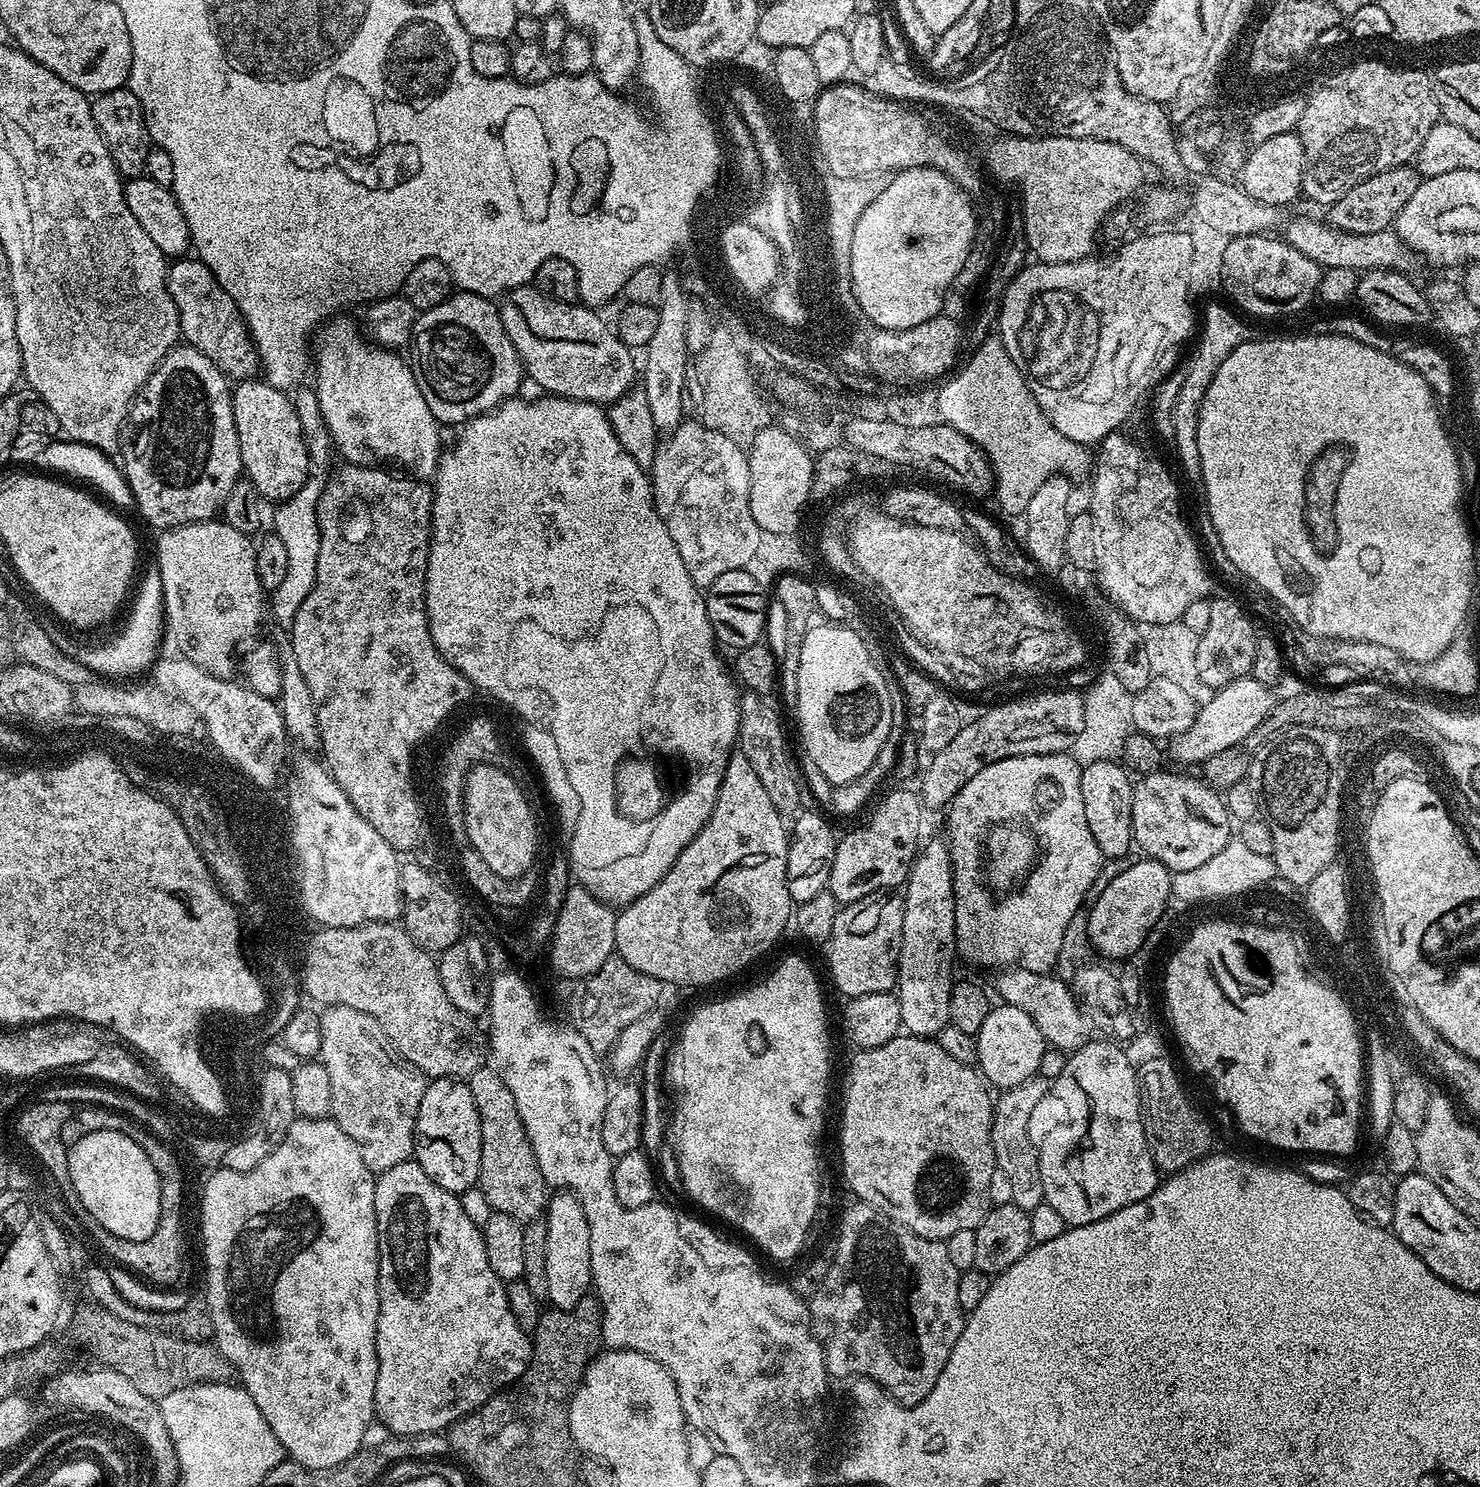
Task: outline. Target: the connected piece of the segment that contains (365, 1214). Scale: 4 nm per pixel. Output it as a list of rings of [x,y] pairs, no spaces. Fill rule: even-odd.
[[[335,1120],[292,1121],[288,1133],[279,1137],[278,1143],[258,1166],[249,1172],[235,1172],[232,1168],[221,1167],[204,1184],[200,1198],[198,1230],[204,1235],[204,1264],[208,1267],[209,1314],[212,1316],[214,1343],[220,1353],[232,1364],[239,1383],[254,1398],[254,1406],[266,1418],[274,1438],[284,1447],[291,1459],[304,1467],[326,1470],[346,1462],[365,1443],[364,1435],[374,1424],[376,1403],[374,1386],[378,1382],[378,1350],[376,1349],[376,1327],[380,1305],[380,1247],[374,1214],[374,1190],[376,1176],[362,1162],[362,1150],[337,1126]]]

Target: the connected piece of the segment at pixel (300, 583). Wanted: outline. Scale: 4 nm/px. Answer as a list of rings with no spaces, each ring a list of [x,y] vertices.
[[[309,478],[300,490],[289,500],[281,500],[275,505],[272,513],[272,528],[282,540],[286,549],[286,578],[282,584],[270,592],[272,598],[272,616],[278,623],[290,626],[298,614],[298,606],[306,602],[306,594],[314,586],[314,578],[318,570],[318,542],[320,531],[316,521],[316,511],[320,501],[321,481]]]

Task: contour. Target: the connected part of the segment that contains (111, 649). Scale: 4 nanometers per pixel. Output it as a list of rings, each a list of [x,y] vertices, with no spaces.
[[[150,563],[141,582],[139,579],[131,604],[130,614],[122,630],[116,636],[102,642],[82,644],[76,647],[74,647],[73,640],[64,632],[66,630],[59,625],[51,613],[37,613],[35,619],[60,650],[71,654],[95,674],[103,678],[136,678],[132,676],[140,673],[143,675],[154,664],[161,643],[164,626],[164,602],[161,572],[159,572],[157,563]]]

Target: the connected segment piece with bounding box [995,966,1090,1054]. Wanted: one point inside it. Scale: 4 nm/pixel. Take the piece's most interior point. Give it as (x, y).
(1061, 1019)

